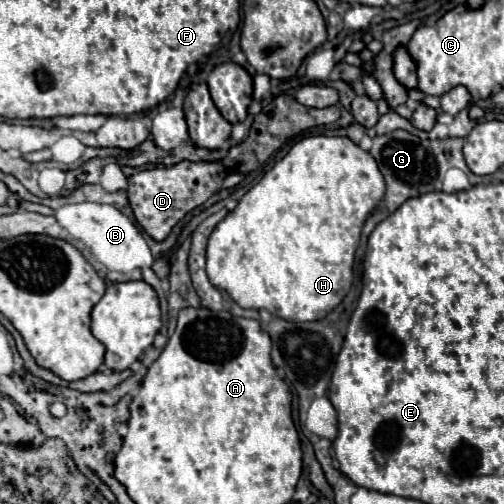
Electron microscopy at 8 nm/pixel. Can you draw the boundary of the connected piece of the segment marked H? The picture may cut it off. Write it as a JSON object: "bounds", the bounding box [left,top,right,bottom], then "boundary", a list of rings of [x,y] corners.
{"bounds":[207,135,385,321],"boundary":[[[311,135],[311,137],[303,137],[299,139],[289,153],[277,161],[265,175],[263,179],[253,185],[239,201],[239,205],[227,213],[227,217],[223,221],[219,221],[209,237],[207,243],[207,275],[211,279],[211,283],[229,293],[231,299],[241,305],[243,309],[267,309],[269,313],[285,319],[285,321],[317,321],[323,319],[327,313],[331,313],[341,301],[343,297],[349,293],[351,289],[351,281],[353,281],[353,259],[355,259],[355,251],[359,245],[359,235],[361,235],[361,227],[365,223],[365,219],[369,217],[369,213],[375,209],[375,205],[381,201],[385,193],[385,181],[383,175],[375,163],[375,159],[363,151],[357,143],[353,143],[349,137],[327,137],[327,135]]]}

